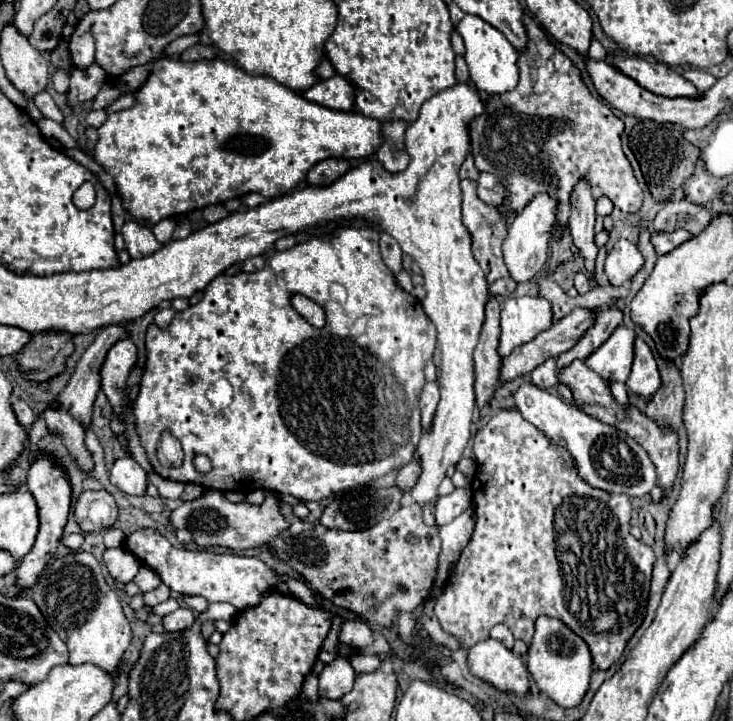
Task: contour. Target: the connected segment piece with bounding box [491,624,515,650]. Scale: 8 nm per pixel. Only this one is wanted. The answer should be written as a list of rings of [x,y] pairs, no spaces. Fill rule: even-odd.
[[[497,624],[497,626],[491,630],[491,638],[495,638],[495,640],[503,642],[503,644],[505,644],[509,650],[513,650],[515,638],[513,638],[513,634],[509,632],[509,628],[507,628],[505,624]]]

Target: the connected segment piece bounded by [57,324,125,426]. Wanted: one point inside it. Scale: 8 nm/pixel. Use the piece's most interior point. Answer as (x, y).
(78, 397)

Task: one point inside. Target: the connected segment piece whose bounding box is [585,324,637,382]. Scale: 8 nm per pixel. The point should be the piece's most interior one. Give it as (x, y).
(613, 361)

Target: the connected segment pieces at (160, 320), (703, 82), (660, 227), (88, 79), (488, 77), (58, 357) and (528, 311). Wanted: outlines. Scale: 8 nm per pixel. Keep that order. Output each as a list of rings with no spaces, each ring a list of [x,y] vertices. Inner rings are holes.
[[[167,308],[167,310],[157,310],[157,314],[155,314],[155,324],[159,326],[159,328],[165,328],[165,326],[169,326],[169,322],[173,320],[173,316],[175,316],[177,312],[173,310],[173,308]]]
[[[695,68],[683,70],[681,76],[685,76],[685,80],[689,80],[689,82],[693,82],[693,86],[695,86],[699,92],[705,92],[707,88],[711,88],[711,86],[717,82],[717,80],[715,80],[711,74],[707,74],[705,70],[695,70]]]
[[[669,200],[665,208],[655,216],[653,230],[673,232],[677,228],[685,228],[691,234],[699,234],[713,216],[715,212],[709,212],[687,200]]]
[[[93,64],[89,70],[73,70],[71,72],[71,86],[67,92],[67,104],[71,108],[81,106],[87,100],[93,100],[97,96],[97,92],[101,90],[101,86],[105,84],[107,74]]]
[[[465,14],[465,18],[457,24],[457,30],[465,40],[465,60],[471,72],[471,82],[477,86],[477,90],[487,94],[511,92],[519,80],[519,68],[517,68],[519,54],[511,46],[511,42],[497,28],[493,28],[479,16],[471,14]]]
[[[43,332],[33,334],[33,340],[17,354],[17,362],[27,372],[29,380],[43,382],[63,372],[65,358],[73,352],[69,334]]]
[[[507,298],[501,308],[501,338],[499,356],[505,358],[513,348],[527,344],[537,334],[551,326],[551,304],[545,298]]]

